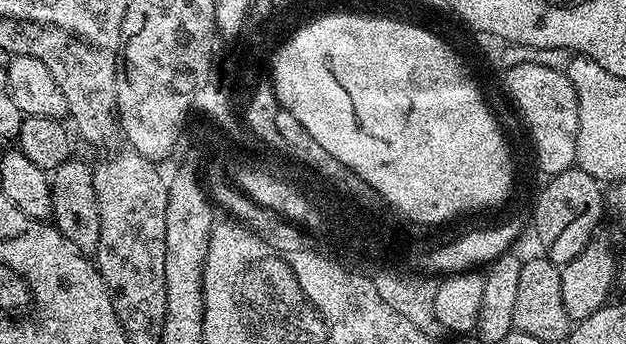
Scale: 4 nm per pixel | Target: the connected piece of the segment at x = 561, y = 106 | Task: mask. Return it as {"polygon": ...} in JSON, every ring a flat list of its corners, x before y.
{"polygon":[[520,63,508,68,504,75,505,91,509,94,510,101,517,106,517,111,529,130,538,169,545,177,552,177,574,166,579,137,579,101,575,97,575,87,565,72,547,69,547,65]]}

